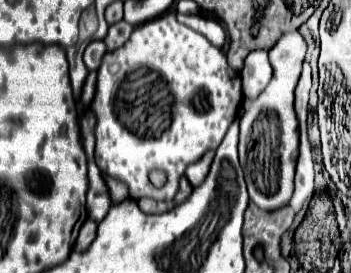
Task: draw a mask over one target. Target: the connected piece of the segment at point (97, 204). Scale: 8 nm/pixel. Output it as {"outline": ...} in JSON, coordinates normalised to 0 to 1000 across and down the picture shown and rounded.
{"outline":[[[251,634],[251,714],[245,714],[245,758],[256,802],[285,817],[296,788],[313,766],[313,722],[308,722],[308,685],[296,678],[296,656],[285,634]]]}

